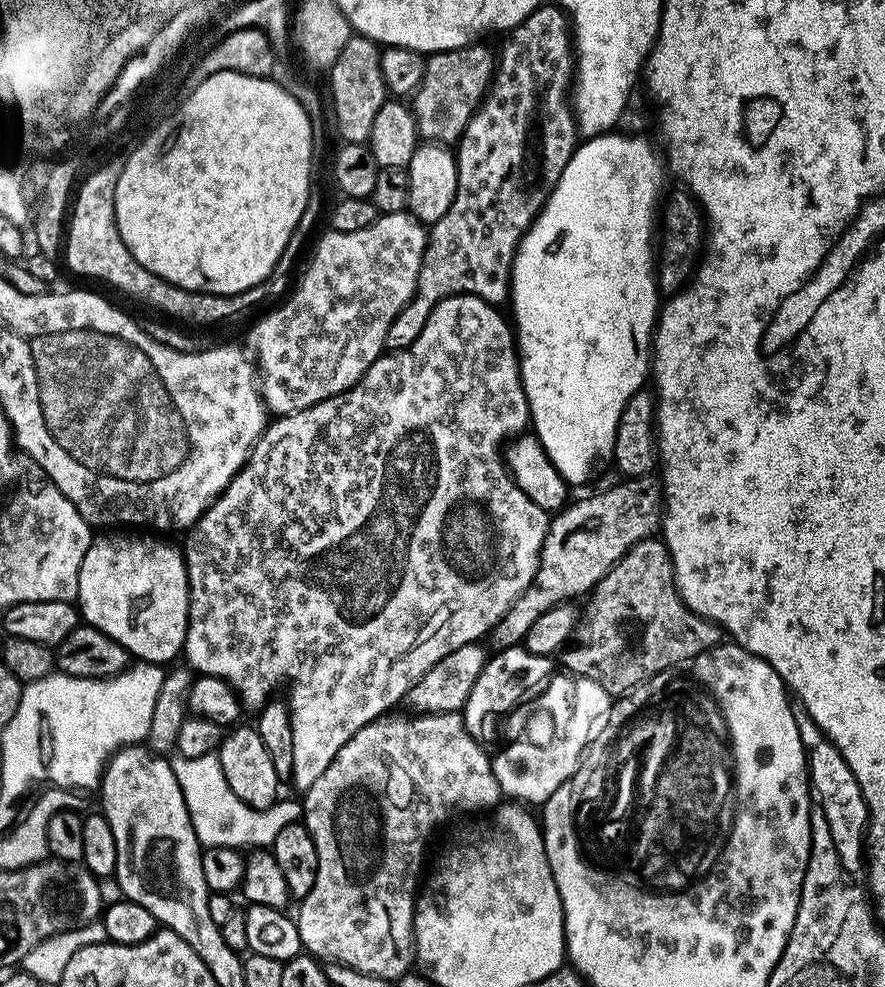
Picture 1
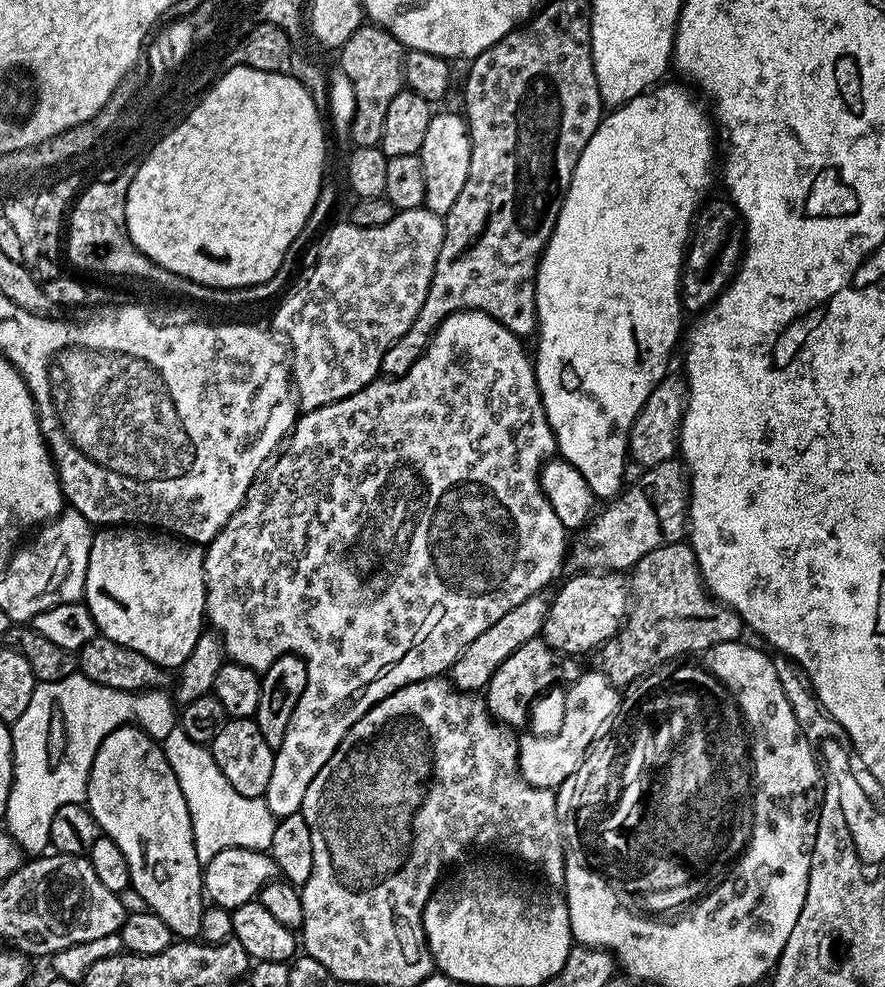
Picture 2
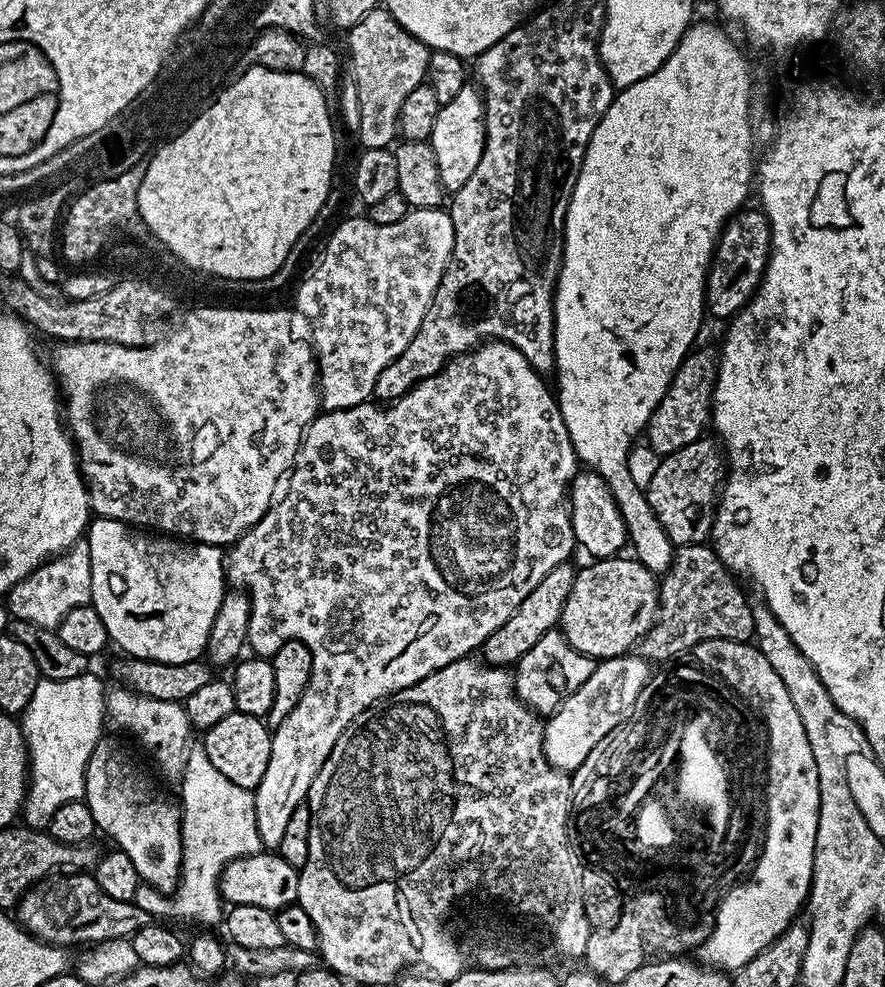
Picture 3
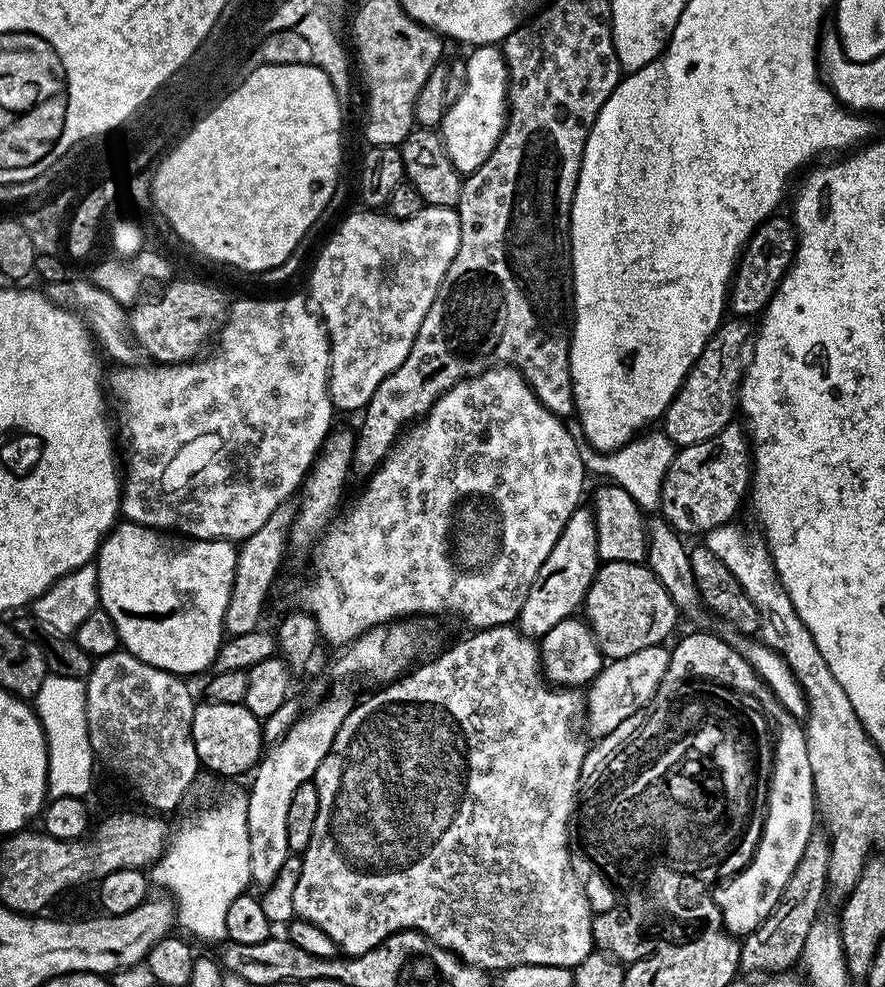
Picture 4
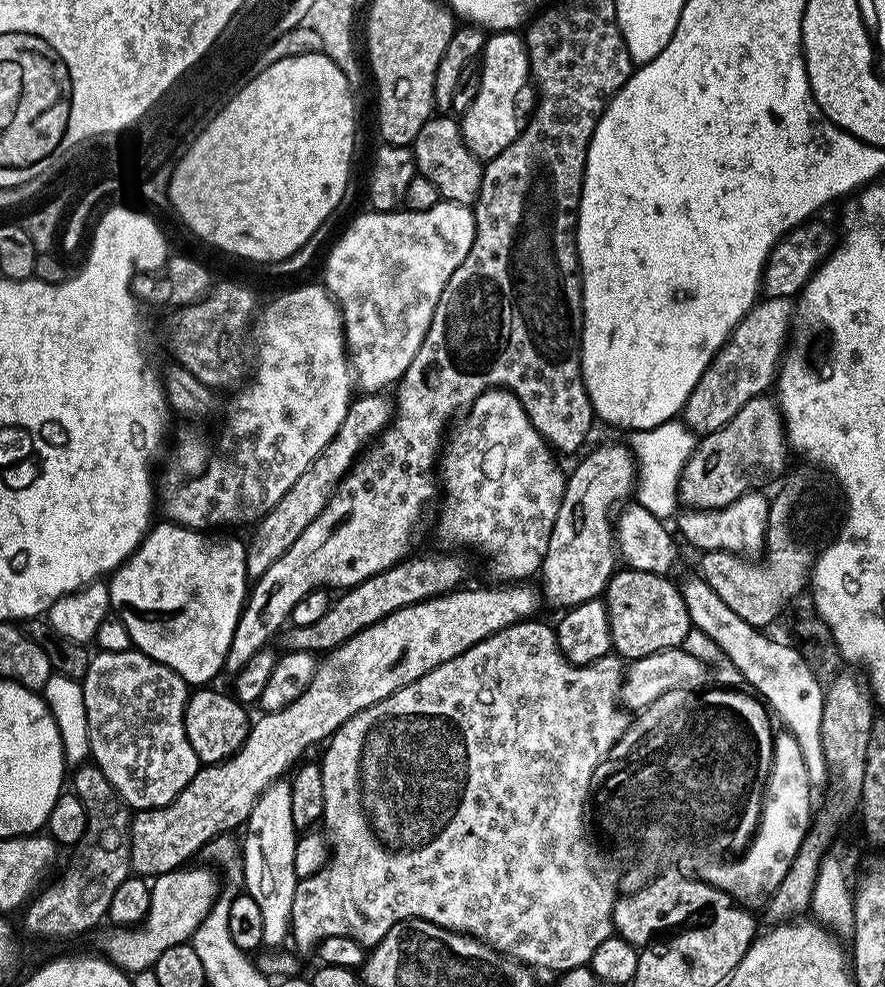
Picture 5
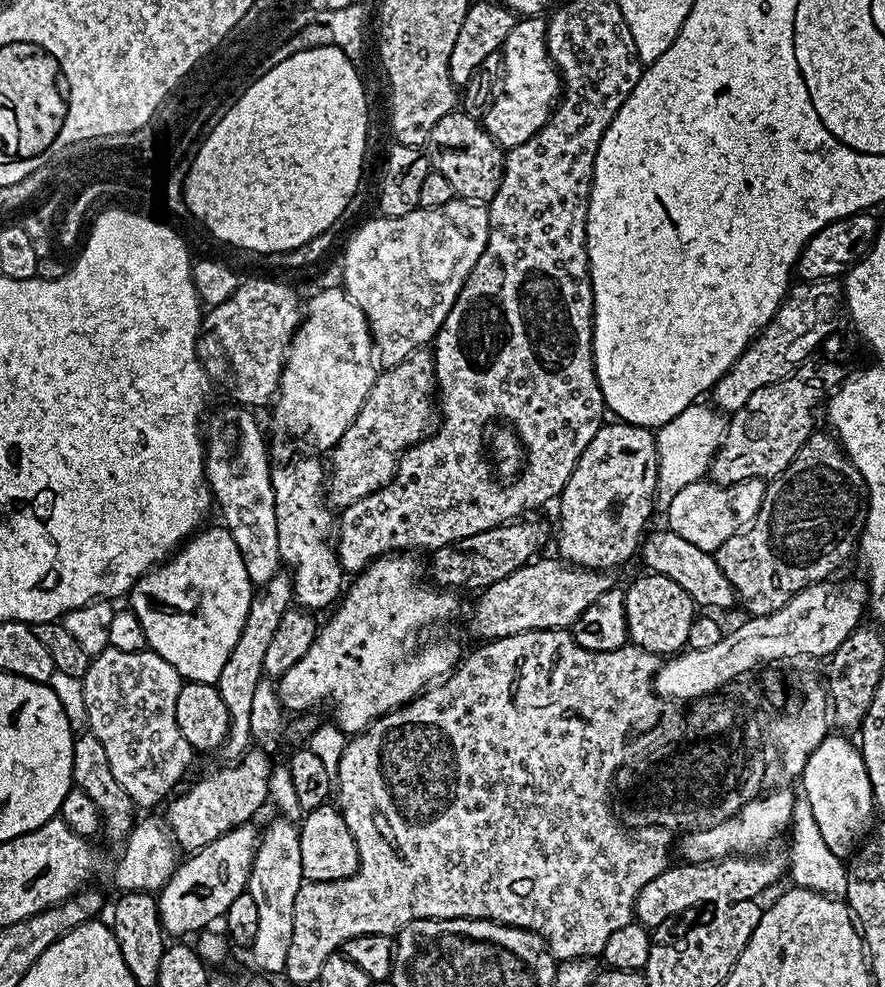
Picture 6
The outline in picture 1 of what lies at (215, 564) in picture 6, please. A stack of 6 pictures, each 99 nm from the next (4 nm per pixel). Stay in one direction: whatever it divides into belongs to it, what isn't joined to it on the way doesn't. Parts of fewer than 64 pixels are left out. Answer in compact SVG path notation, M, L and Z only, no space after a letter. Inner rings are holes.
M100 536L82 558L78 574L78 608L83 619L119 642L137 661L168 666L184 650L188 629L188 571L183 551L148 536Z

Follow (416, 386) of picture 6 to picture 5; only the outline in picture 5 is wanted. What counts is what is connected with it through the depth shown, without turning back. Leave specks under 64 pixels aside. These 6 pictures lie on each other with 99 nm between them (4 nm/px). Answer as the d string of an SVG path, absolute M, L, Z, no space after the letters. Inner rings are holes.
M384 394L357 395L346 410L346 418L342 418L342 426L338 426L338 434L334 434L334 438L326 442L318 458L314 458L314 462L306 466L302 478L298 478L298 482L294 482L294 486L286 490L286 494L275 506L263 513L264 521L253 534L252 541L249 539L246 544L249 577L259 578L266 574L266 570L270 570L270 566L274 566L274 562L278 562L278 558L282 558L282 554L286 554L286 550L294 546L298 534L302 534L302 530L306 530L306 526L310 526L310 522L314 522L318 514L322 514L322 510L344 481L344 475L356 463L361 453L392 423L394 404L386 397Z

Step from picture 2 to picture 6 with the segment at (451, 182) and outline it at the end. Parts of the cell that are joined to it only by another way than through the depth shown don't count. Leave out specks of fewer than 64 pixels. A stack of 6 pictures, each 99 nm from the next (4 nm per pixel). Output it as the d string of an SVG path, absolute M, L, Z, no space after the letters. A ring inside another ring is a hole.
M540 18L517 19L504 39L502 75L498 80L498 91L484 110L484 129L501 149L518 146L548 121L561 92L562 81L548 58L545 21Z

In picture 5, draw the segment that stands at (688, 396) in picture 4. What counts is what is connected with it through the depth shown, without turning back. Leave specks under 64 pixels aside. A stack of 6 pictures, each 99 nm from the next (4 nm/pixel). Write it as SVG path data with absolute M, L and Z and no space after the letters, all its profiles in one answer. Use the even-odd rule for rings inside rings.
M786 298L761 299L749 312L741 318L738 326L732 331L727 342L716 351L716 356L710 362L710 366L698 378L698 386L690 394L690 398L684 404L682 413L683 423L687 424L693 432L701 437L708 436L714 430L722 430L750 402L753 396L765 395L773 387L778 375L778 365L785 355L784 343L788 340L788 331L792 328L792 316L794 320L794 304Z

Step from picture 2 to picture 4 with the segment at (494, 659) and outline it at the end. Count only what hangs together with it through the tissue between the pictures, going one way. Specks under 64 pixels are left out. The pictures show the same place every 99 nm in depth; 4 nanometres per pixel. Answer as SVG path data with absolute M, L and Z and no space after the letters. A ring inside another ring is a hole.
M587 506L576 508L558 542L554 544L554 550L550 550L550 558L542 562L542 570L538 570L536 580L530 586L530 594L526 594L526 602L522 602L518 627L524 635L533 638L542 637L550 630L554 630L558 622L581 611L586 594L602 563L597 546L596 518L593 509Z

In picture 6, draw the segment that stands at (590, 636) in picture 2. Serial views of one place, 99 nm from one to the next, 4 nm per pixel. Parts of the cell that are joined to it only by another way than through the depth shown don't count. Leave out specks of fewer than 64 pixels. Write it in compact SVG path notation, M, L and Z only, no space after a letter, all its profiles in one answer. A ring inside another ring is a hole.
M655 574L643 575L623 589L628 639L635 647L654 652L660 658L679 653L687 645L690 626L698 615L697 605L678 582Z

